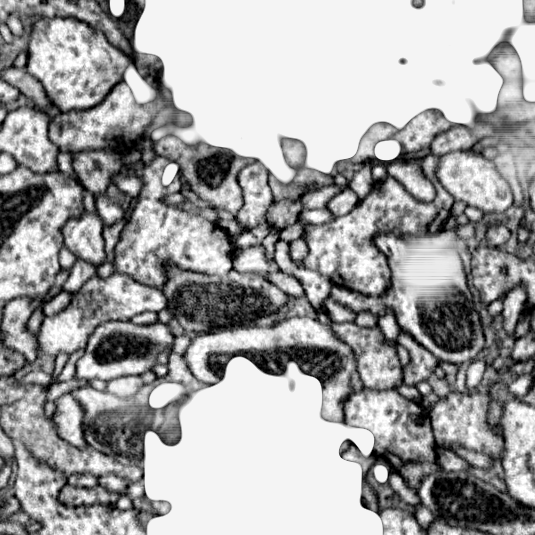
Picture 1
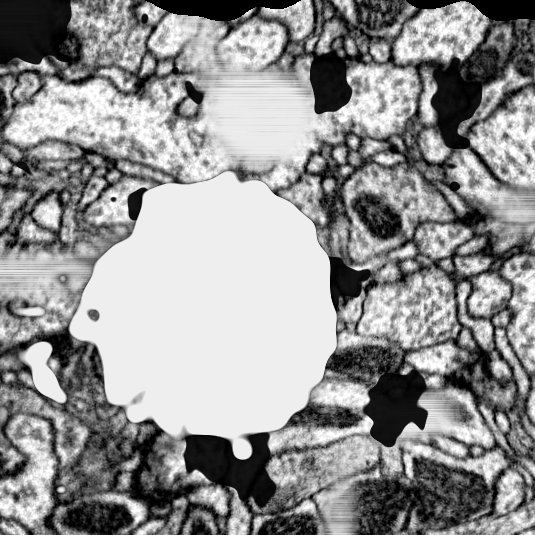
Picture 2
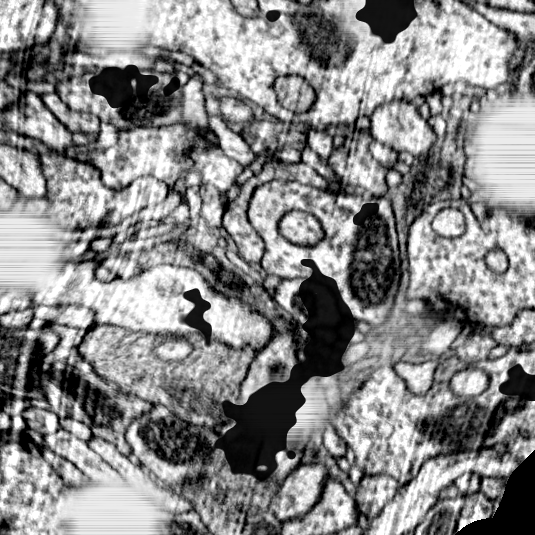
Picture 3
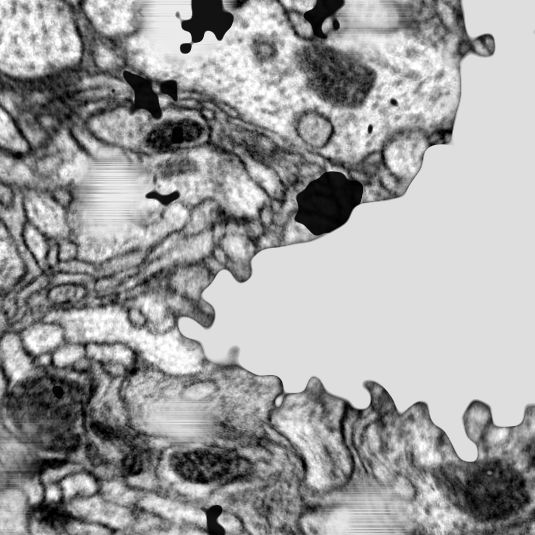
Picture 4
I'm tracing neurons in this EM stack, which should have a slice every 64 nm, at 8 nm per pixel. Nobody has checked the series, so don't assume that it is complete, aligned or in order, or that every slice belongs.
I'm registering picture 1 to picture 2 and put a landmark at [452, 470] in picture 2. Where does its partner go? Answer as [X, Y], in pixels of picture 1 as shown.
[115, 406]

